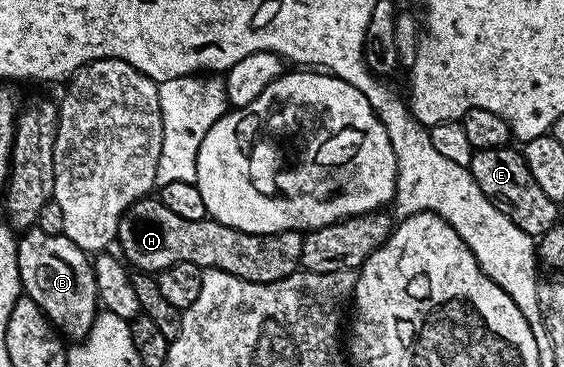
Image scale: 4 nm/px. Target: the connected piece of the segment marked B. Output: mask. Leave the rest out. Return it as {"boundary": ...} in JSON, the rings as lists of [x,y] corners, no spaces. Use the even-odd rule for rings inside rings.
{"boundary":[[[38,227],[23,229],[16,242],[18,274],[23,295],[29,296],[48,315],[52,327],[68,342],[85,340],[96,321],[98,293],[93,261],[70,238],[46,234]]]}

